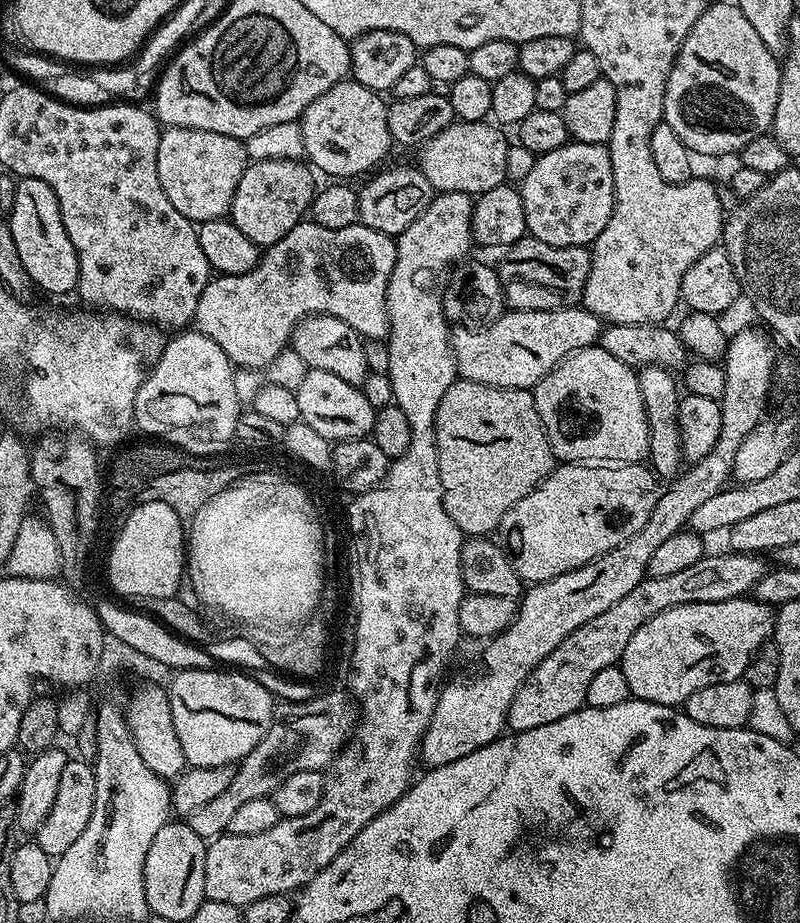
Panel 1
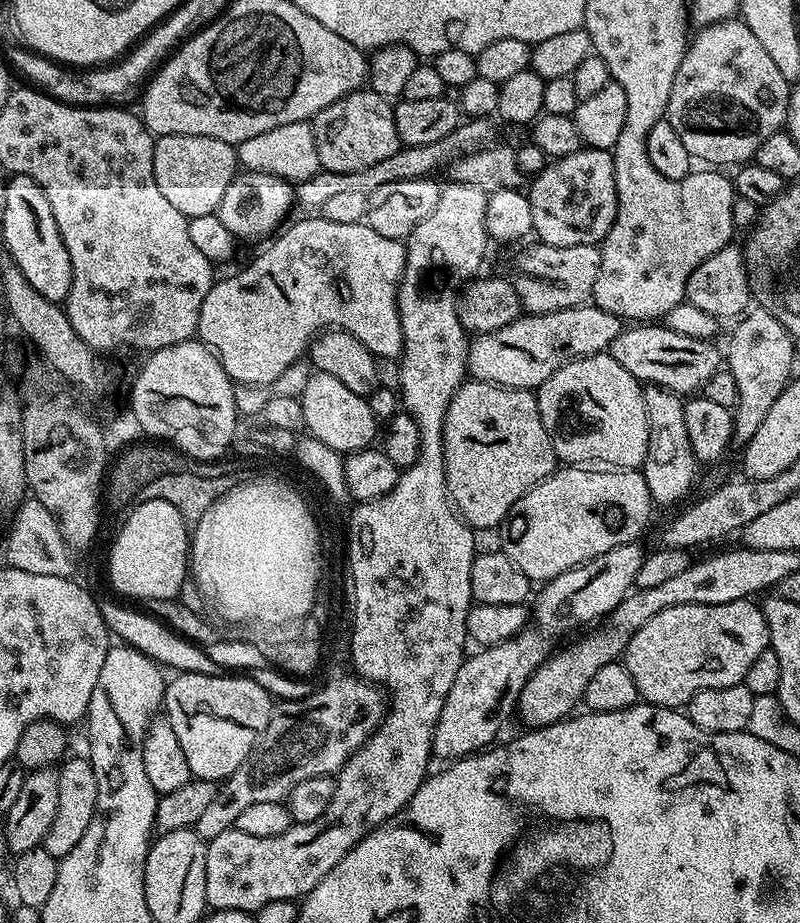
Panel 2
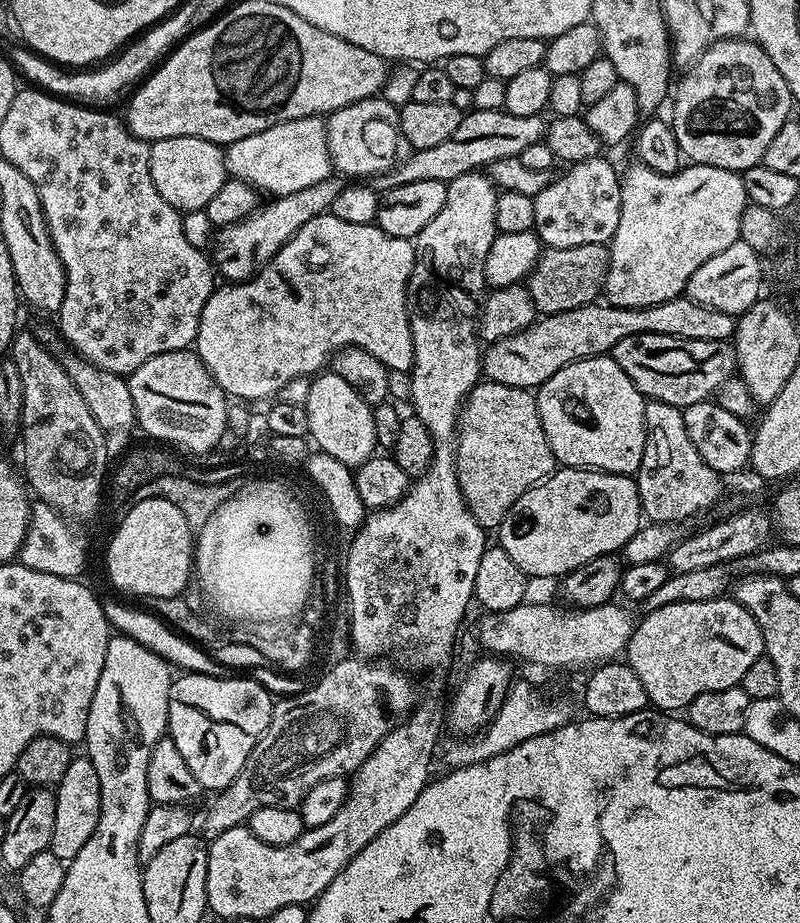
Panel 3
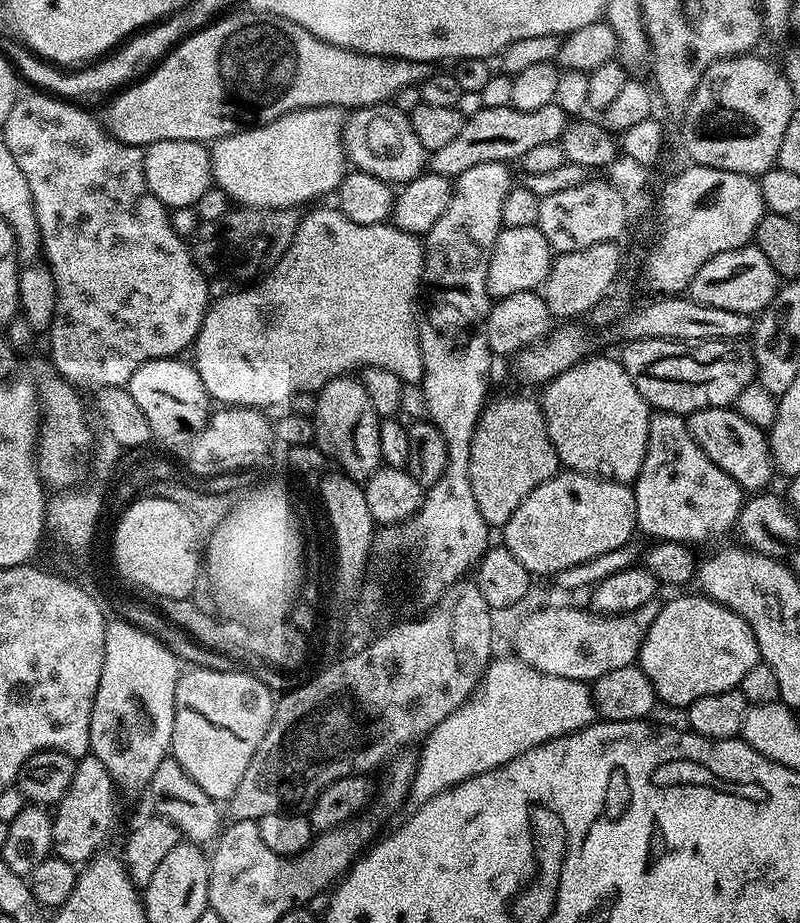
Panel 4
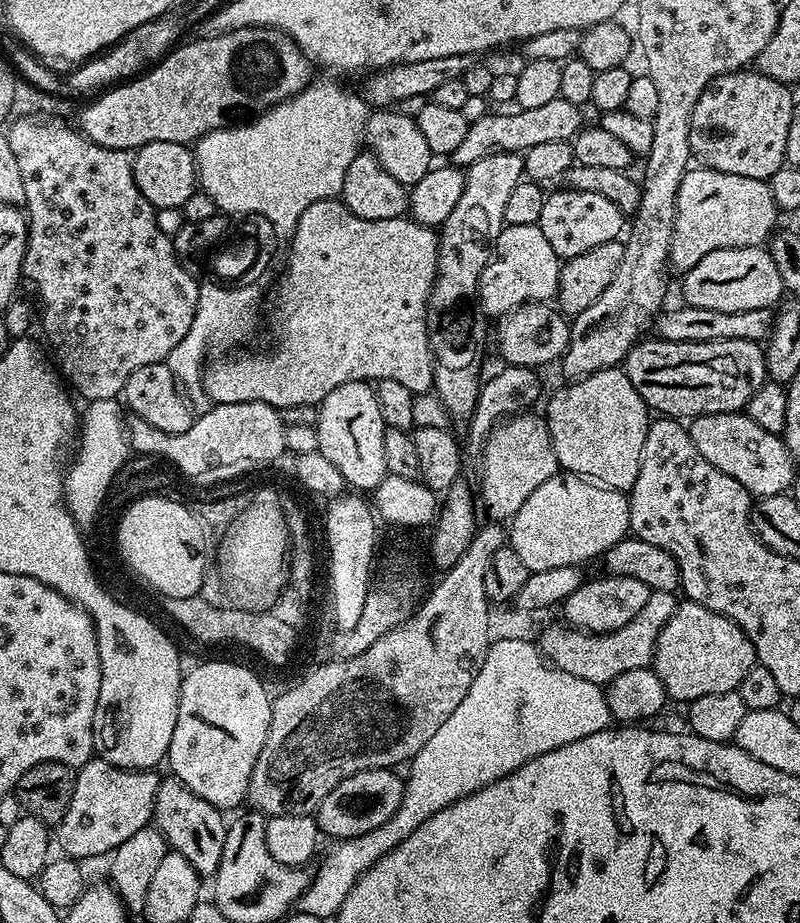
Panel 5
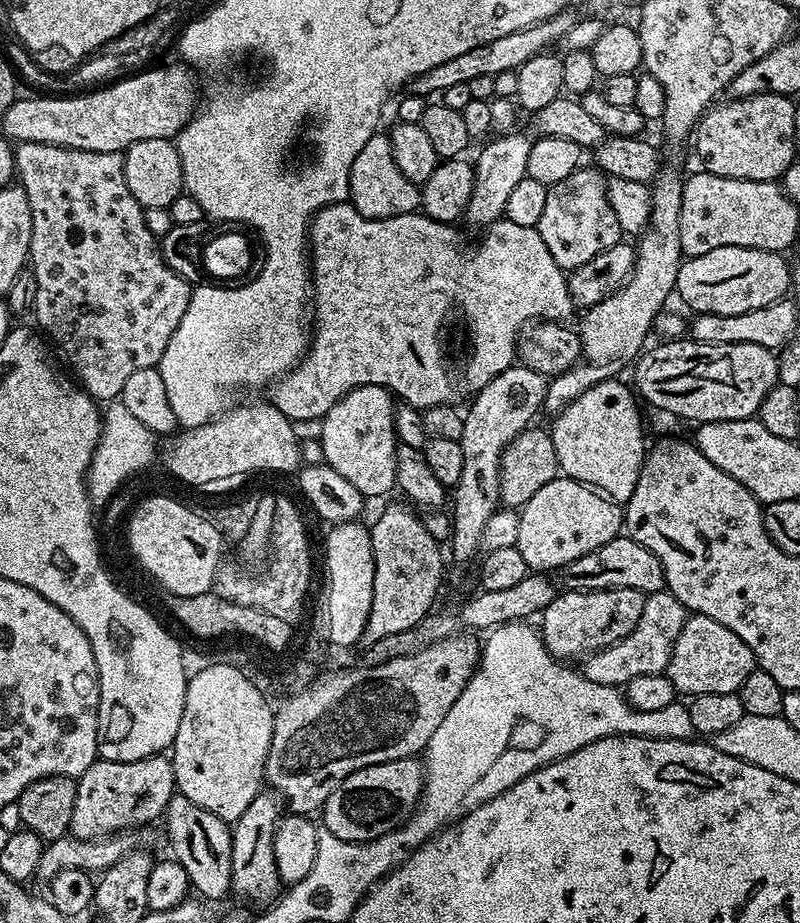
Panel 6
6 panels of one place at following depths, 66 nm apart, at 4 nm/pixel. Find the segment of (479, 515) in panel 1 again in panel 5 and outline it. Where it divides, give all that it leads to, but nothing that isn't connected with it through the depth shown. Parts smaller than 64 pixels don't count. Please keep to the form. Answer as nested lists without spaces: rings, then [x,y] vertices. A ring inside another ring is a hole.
[[[528,410],[523,414],[508,417],[507,420],[497,424],[495,430],[488,435],[488,439],[483,441],[484,461],[480,464],[478,496],[479,499],[480,496],[484,499],[484,508],[488,511],[489,521],[511,521],[512,517],[518,514],[518,510],[522,510],[522,502],[526,502],[526,498],[530,498],[530,494],[534,494],[534,490],[538,490],[538,486],[546,482],[546,478],[556,475],[558,471],[548,421],[543,415],[535,416],[534,413],[535,411]]]

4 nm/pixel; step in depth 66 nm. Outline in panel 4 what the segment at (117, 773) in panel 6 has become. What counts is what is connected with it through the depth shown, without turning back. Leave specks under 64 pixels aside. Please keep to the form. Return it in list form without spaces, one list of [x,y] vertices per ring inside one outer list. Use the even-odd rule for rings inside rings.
[[[89,754],[79,757],[74,770],[74,782],[70,782],[70,790],[66,790],[54,808],[51,851],[77,866],[97,855],[103,849],[100,847],[107,842],[108,835],[116,828],[116,795],[116,784],[97,756]]]

